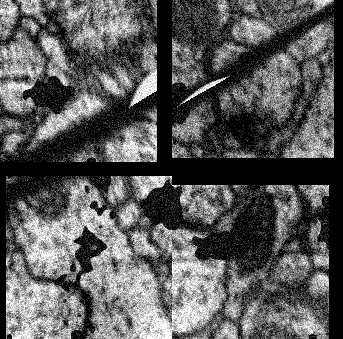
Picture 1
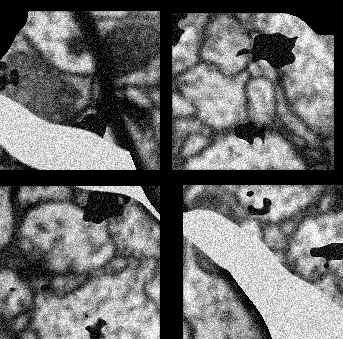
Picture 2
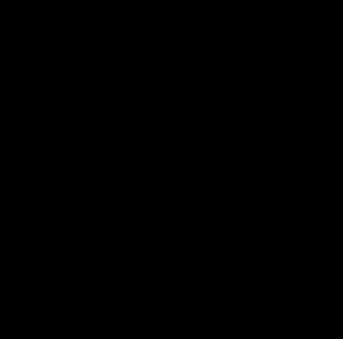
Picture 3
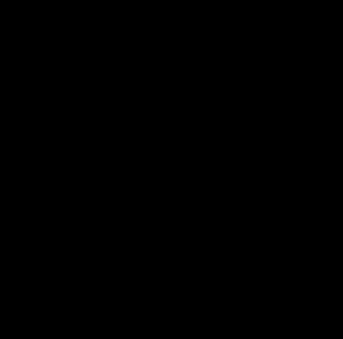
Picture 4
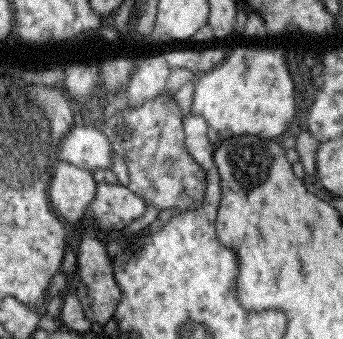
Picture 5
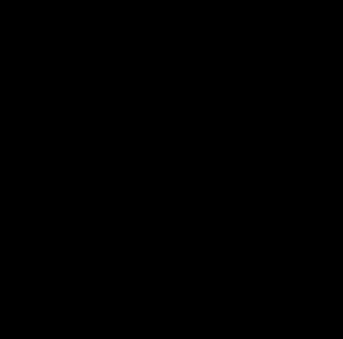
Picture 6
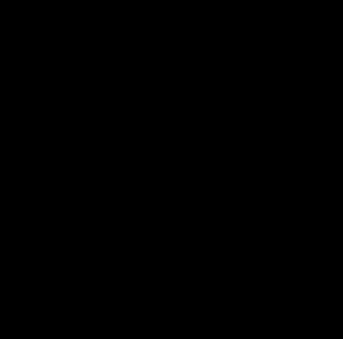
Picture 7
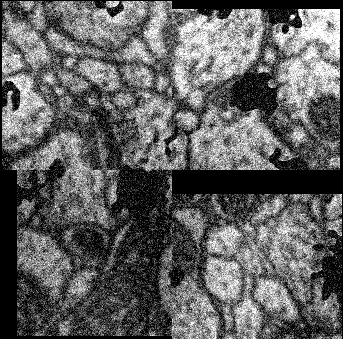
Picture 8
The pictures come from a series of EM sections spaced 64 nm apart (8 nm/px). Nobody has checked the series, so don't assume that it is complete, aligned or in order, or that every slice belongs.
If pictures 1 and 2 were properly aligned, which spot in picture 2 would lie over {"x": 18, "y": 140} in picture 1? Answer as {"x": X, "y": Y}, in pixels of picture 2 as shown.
{"x": 203, "y": 142}

